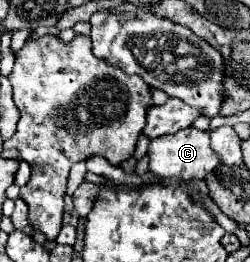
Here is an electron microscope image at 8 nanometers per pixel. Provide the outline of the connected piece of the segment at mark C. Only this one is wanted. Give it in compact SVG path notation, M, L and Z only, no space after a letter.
M196 127L182 129L174 135L158 137L150 143L148 149L150 157L150 171L158 177L180 177L180 179L204 179L212 169L220 165L220 157L212 153L210 149L210 137L208 131L200 131Z

